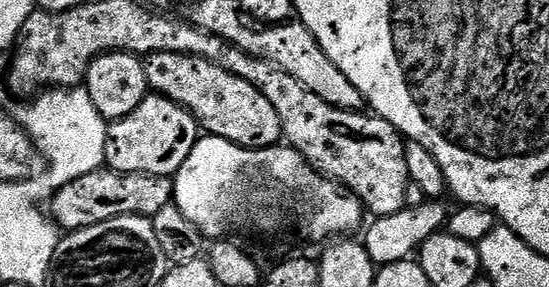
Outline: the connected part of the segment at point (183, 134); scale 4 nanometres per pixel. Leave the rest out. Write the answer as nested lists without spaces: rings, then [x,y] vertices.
[[[147,94],[144,102],[140,102],[140,106],[136,106],[136,110],[128,114],[128,118],[115,120],[107,127],[105,167],[124,174],[156,174],[173,178],[180,170],[180,166],[184,166],[184,158],[192,154],[192,146],[196,146],[199,135],[198,123],[191,112],[184,110],[167,96]]]

